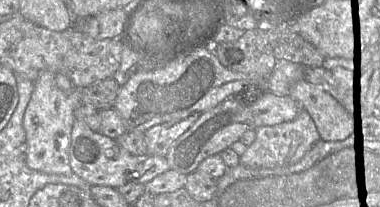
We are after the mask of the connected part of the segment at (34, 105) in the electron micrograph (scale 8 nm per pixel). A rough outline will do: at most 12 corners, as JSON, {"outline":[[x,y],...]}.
{"outline":[[42,72],[25,110],[27,166],[70,175],[71,97]]}

